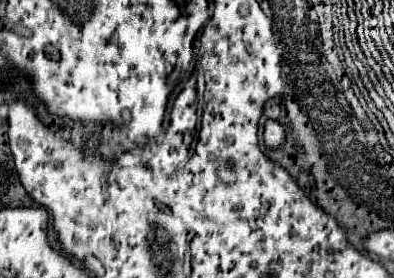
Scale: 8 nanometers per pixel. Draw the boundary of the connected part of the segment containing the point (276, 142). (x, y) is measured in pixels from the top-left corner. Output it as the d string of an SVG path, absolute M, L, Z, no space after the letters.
M266 121L264 125L264 145L268 149L280 149L284 147L286 141L286 131L278 121Z

